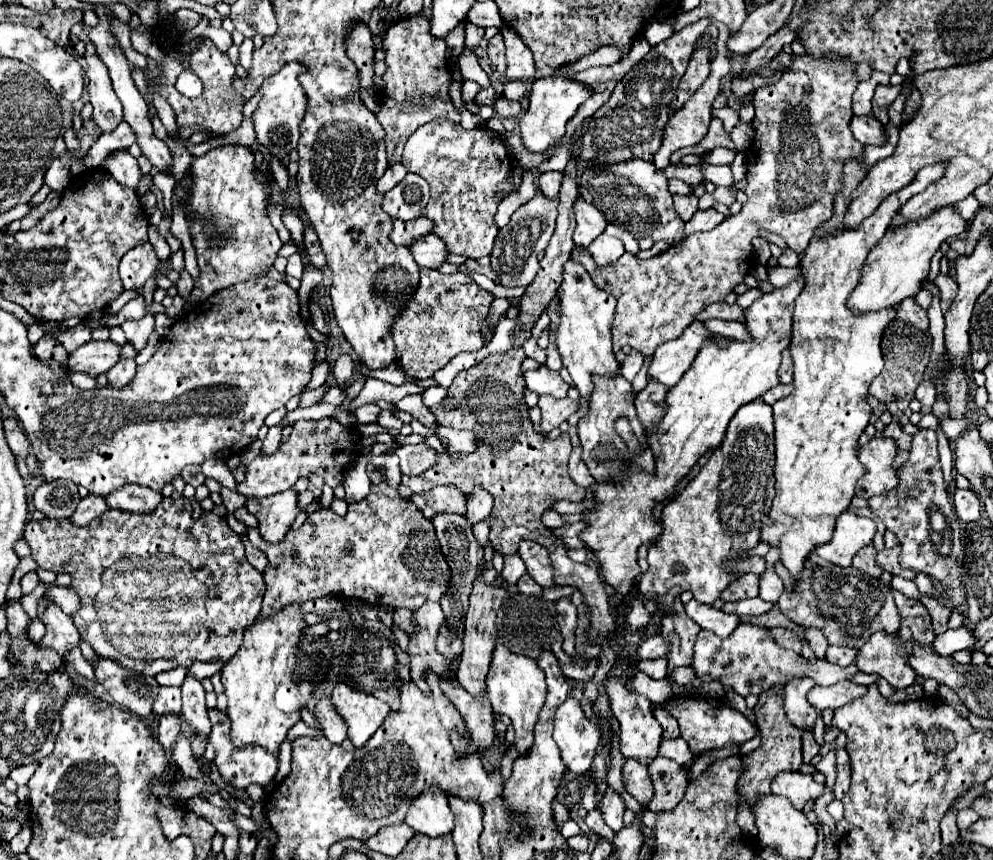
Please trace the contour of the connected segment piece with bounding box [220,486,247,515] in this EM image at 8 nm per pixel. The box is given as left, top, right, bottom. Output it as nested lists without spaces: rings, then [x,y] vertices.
[[[221,486],[220,494],[223,500],[223,504],[230,515],[234,513],[234,510],[243,507],[247,499],[247,497],[238,493],[237,491],[236,492],[231,491],[223,486]]]

